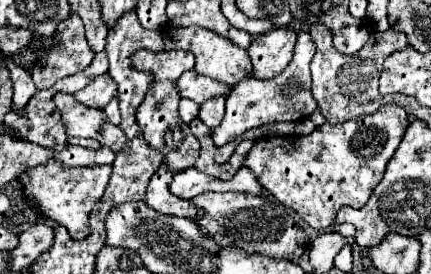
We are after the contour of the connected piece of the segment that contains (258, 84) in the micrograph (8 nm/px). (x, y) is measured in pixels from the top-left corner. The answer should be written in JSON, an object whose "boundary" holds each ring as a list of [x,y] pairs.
{"boundary":[[[298,33],[298,41],[294,47],[294,57],[290,65],[272,79],[246,79],[232,87],[226,97],[226,113],[218,127],[210,129],[210,137],[214,145],[224,147],[226,143],[240,137],[244,131],[260,125],[268,125],[274,121],[300,121],[310,117],[316,111],[316,101],[310,93],[310,61],[316,53],[314,41],[308,33]]]}

